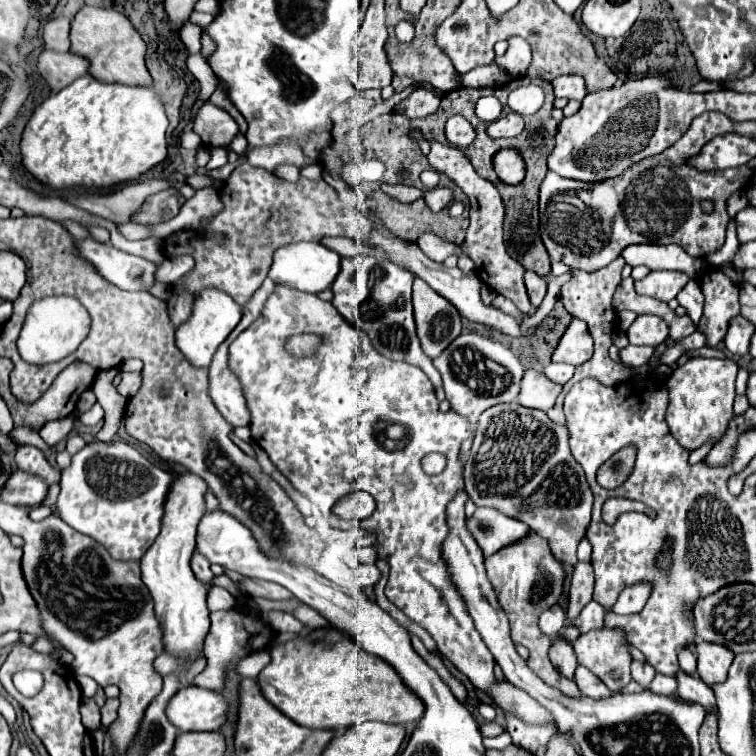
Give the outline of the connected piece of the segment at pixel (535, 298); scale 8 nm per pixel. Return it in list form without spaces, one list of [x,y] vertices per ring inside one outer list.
[[[525,272],[525,286],[531,298],[533,306],[539,306],[547,294],[547,280],[545,276],[539,276],[535,272]]]

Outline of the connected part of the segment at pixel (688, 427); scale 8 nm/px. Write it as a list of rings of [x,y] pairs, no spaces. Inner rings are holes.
[[[697,356],[697,358],[689,358],[667,380],[669,406],[665,420],[675,440],[689,452],[701,448],[707,442],[717,444],[723,438],[723,432],[727,432],[727,424],[731,422],[731,416],[735,416],[733,400],[735,400],[737,372],[739,366],[733,360]]]

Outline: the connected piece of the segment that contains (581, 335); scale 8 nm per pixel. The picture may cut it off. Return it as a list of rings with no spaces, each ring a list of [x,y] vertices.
[[[573,318],[555,348],[551,362],[567,362],[579,366],[587,362],[591,354],[593,354],[593,338],[587,330],[587,324],[579,318]]]

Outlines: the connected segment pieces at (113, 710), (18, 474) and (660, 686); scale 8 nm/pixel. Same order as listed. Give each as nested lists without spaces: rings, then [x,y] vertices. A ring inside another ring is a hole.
[[[117,698],[107,700],[105,706],[101,708],[101,724],[109,726],[109,724],[117,718],[117,710],[119,710],[119,700],[117,700]]]
[[[15,470],[13,476],[5,484],[1,498],[7,504],[35,508],[35,506],[43,504],[43,500],[47,498],[47,490],[49,490],[49,486],[45,484],[43,478],[31,476],[23,470]]]
[[[657,674],[655,678],[653,678],[653,692],[665,692],[665,694],[669,694],[669,692],[677,692],[677,680],[675,680],[675,676],[663,676],[663,674]]]

